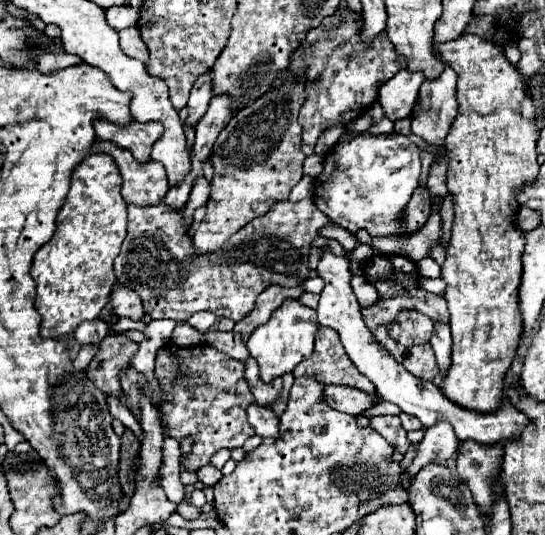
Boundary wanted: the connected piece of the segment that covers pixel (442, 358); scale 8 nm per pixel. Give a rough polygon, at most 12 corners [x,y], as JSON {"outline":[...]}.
{"outline":[[437,324],[429,344],[435,350],[439,372],[451,366],[451,332]]}

